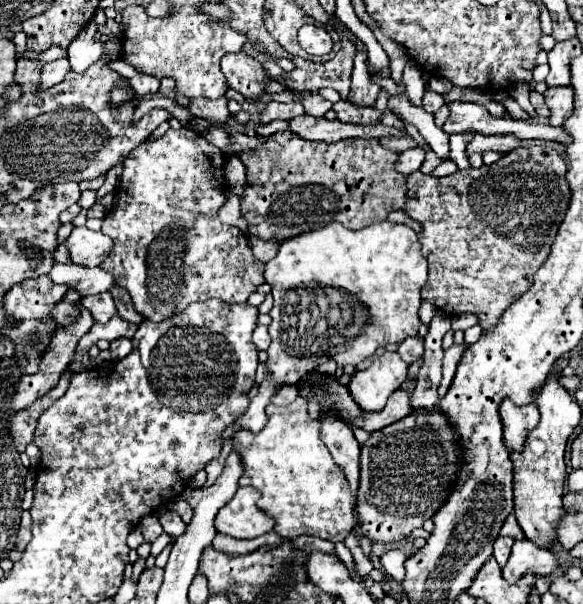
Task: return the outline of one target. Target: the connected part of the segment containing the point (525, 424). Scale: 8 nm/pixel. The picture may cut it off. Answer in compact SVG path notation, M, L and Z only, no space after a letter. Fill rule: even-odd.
M503 400L499 406L501 422L503 422L503 440L509 450L521 450L525 438L539 422L539 410L535 404L517 406L509 400Z

